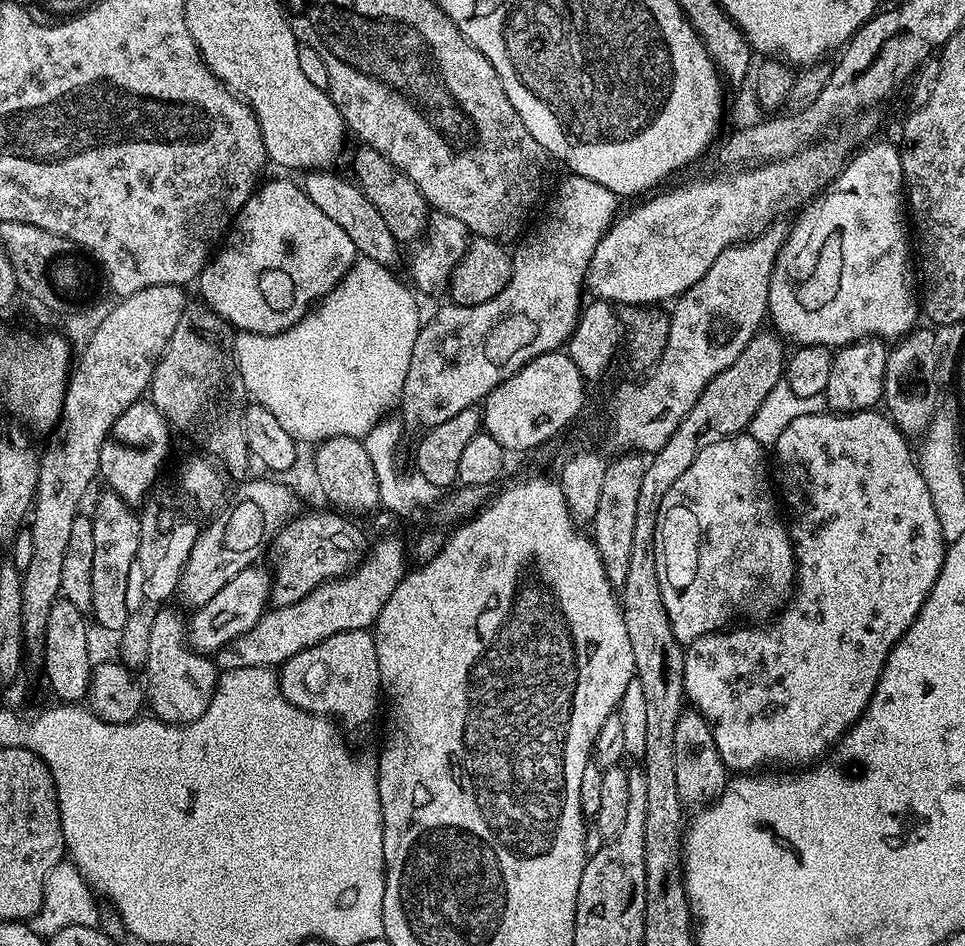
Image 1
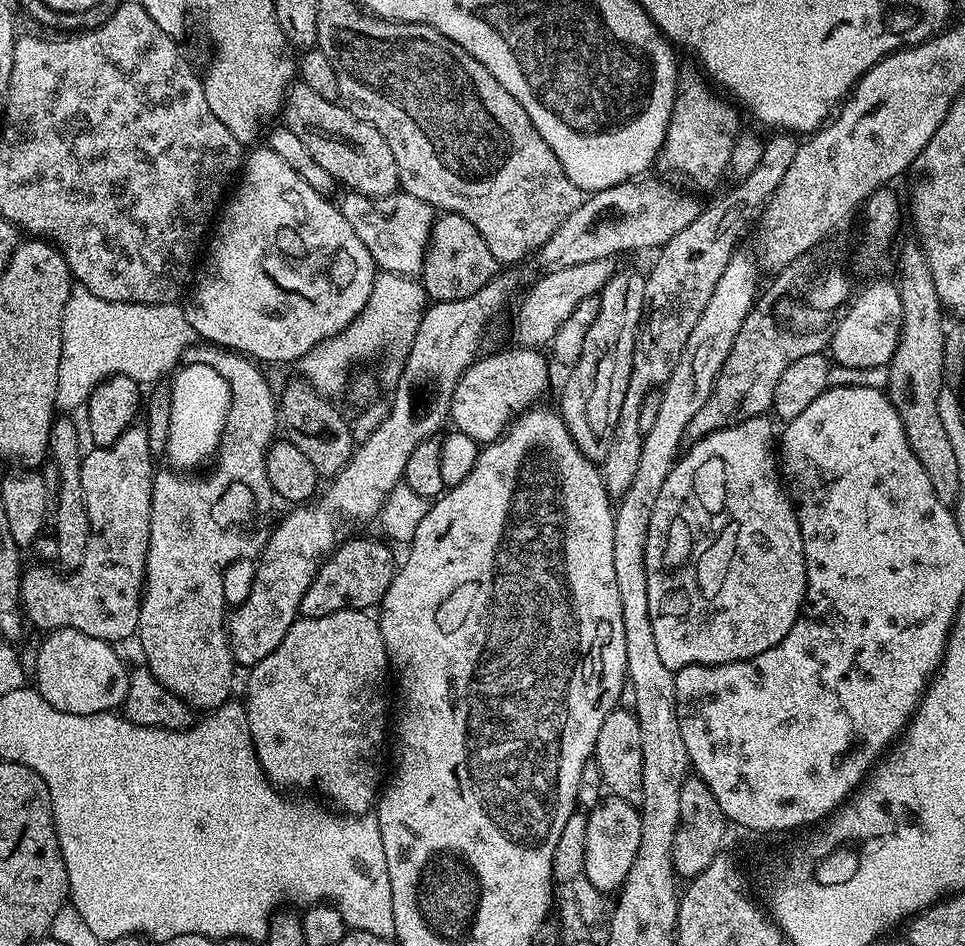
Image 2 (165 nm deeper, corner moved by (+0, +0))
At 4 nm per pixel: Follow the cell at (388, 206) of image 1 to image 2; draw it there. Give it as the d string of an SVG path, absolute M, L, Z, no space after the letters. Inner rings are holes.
M296 82L288 90L282 120L306 145L311 156L336 179L337 185L373 198L393 195L400 188L398 162L394 162L386 138L382 138L374 126L349 112L343 103L321 98L310 86Z

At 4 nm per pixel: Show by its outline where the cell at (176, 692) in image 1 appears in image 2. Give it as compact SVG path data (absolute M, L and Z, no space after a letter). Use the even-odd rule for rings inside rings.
M197 342L184 351L182 357L184 364L202 363L205 366L212 366L218 373L224 375L232 385L232 408L229 411L229 418L225 424L224 435L220 440L218 449L218 459L216 469L209 476L196 477L196 474L181 474L176 470L170 472L157 471L152 477L152 513L150 514L150 542L148 543L148 561L144 571L144 594L140 602L140 627L138 629L138 641L140 648L144 651L143 663L154 674L166 690L178 694L188 707L193 710L215 710L229 699L232 692L232 668L234 661L232 659L232 647L228 644L228 633L226 631L226 611L224 612L224 571L235 562L239 556L259 557L268 544L270 535L270 523L268 519L272 516L272 500L274 493L270 486L270 478L266 474L266 458L268 457L268 447L274 443L274 437L278 432L278 396L268 385L268 380L264 377L265 369L257 361L238 352L219 347L207 342Z

